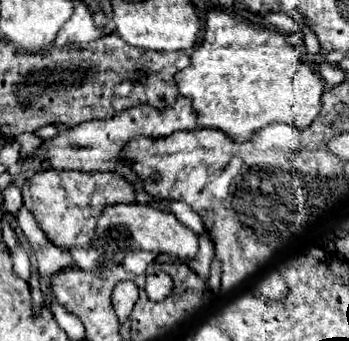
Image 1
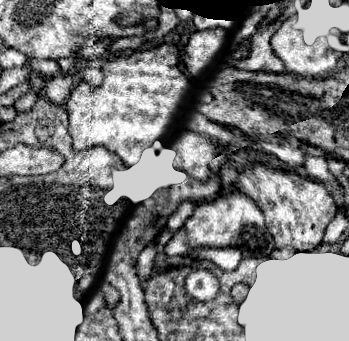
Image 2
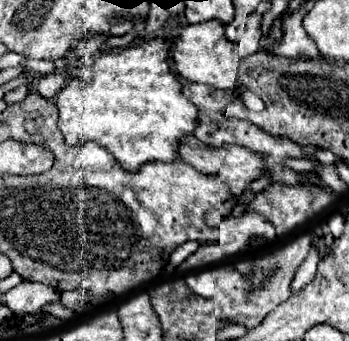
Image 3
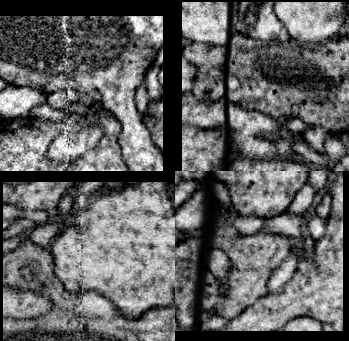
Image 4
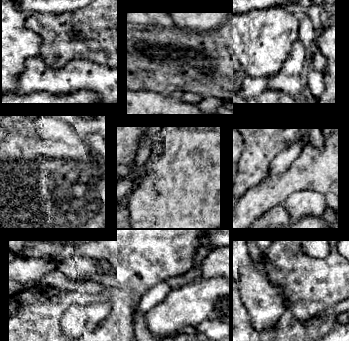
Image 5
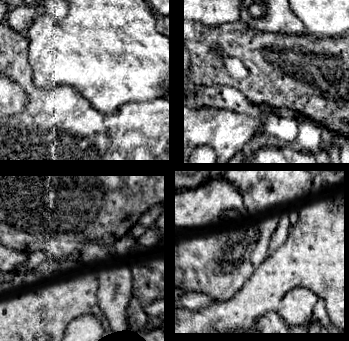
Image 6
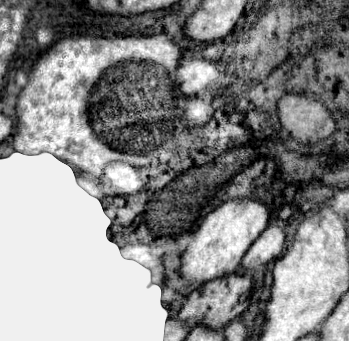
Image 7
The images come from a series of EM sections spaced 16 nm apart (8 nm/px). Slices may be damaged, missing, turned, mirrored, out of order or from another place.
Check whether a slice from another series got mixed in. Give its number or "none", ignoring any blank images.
7

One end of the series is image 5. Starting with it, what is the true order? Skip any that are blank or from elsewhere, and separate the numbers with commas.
5, 1, 4, 3, 2, 6

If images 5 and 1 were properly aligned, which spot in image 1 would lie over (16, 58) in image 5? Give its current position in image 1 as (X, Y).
(201, 94)

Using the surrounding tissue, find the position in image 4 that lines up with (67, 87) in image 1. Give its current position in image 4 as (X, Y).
(280, 81)

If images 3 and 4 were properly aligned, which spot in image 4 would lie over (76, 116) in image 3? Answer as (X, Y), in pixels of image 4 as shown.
(74, 264)

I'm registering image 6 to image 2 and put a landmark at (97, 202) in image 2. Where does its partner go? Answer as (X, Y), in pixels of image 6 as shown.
(64, 150)

